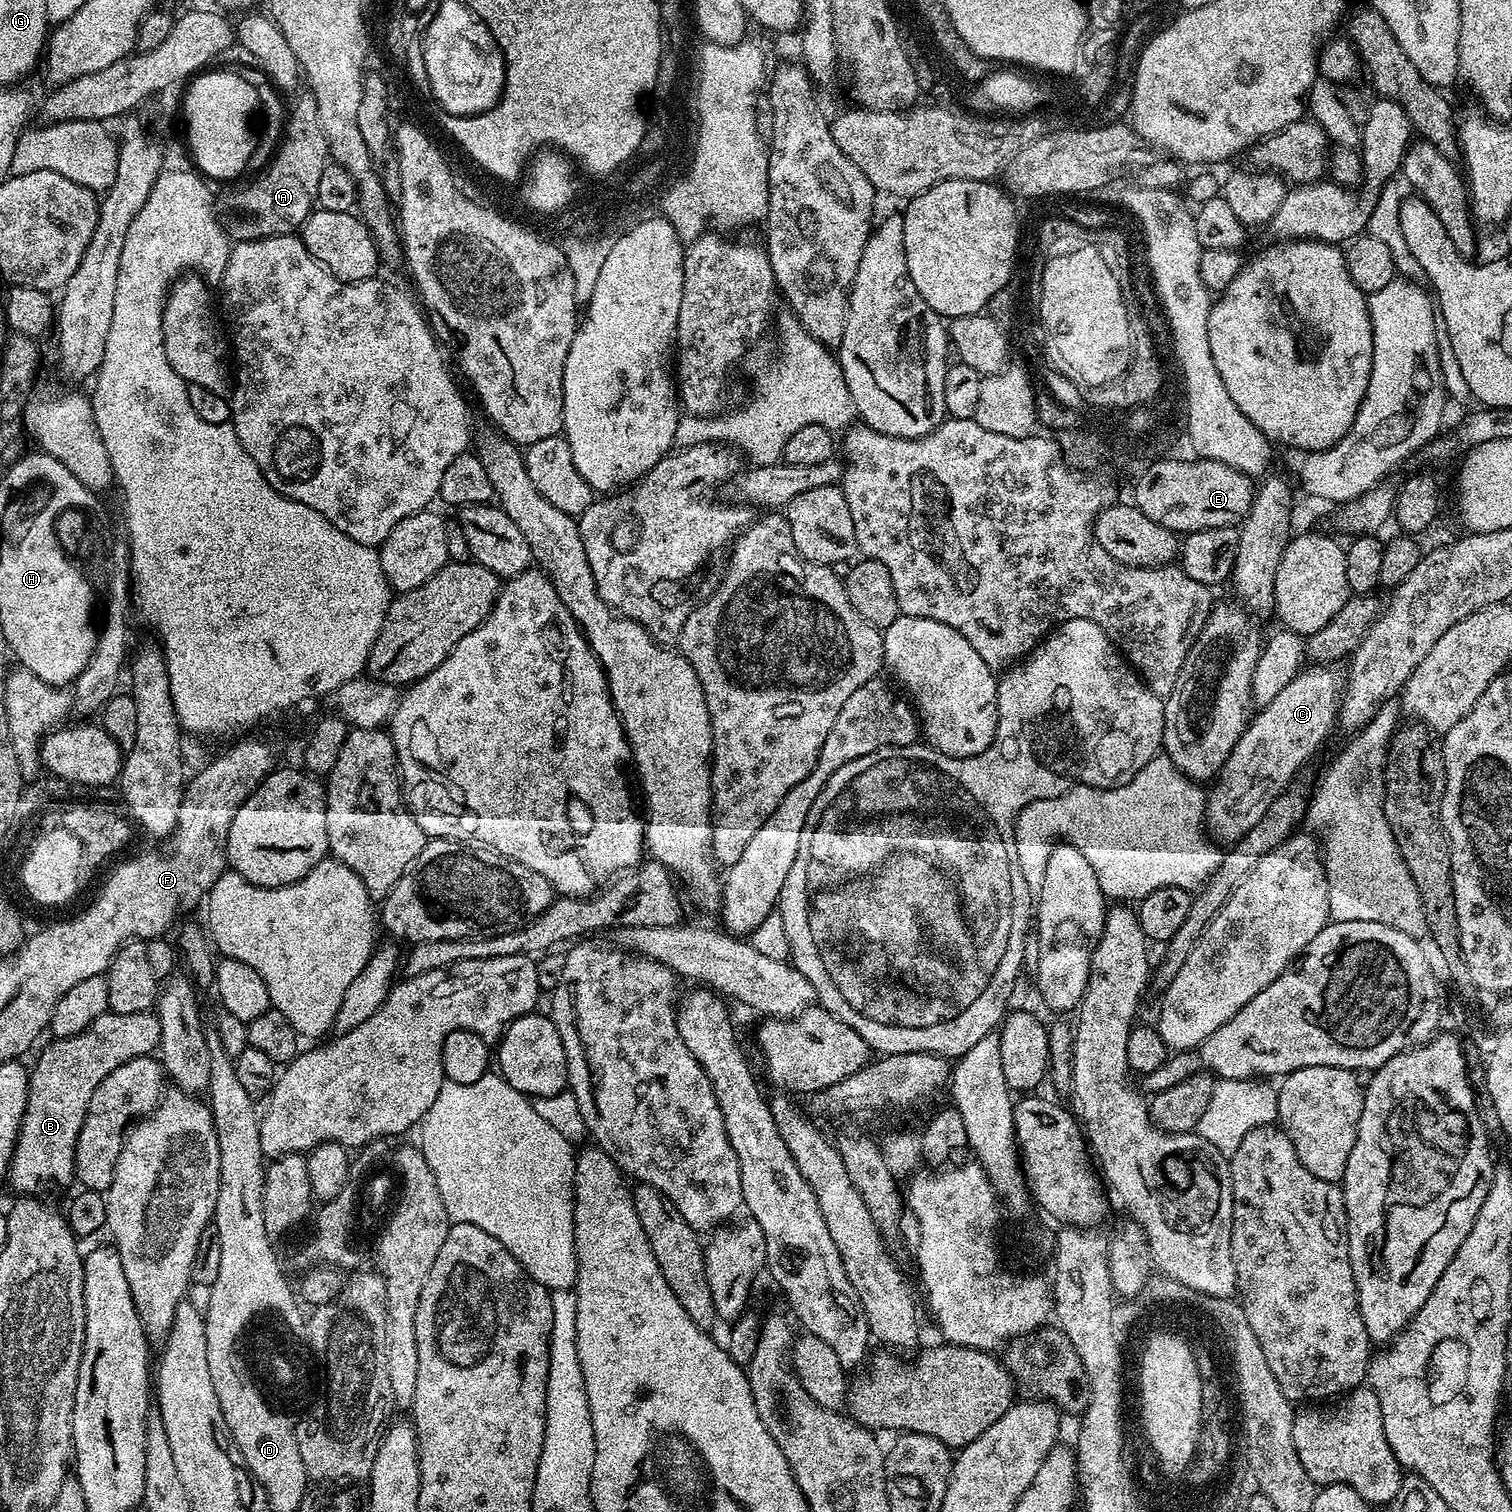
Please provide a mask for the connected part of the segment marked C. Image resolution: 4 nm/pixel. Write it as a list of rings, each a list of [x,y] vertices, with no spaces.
[[[1310,666],[1301,670],[1292,679],[1290,686],[1286,686],[1280,693],[1274,694],[1274,702],[1263,705],[1249,719],[1247,728],[1240,735],[1234,750],[1230,752],[1230,758],[1220,768],[1220,775],[1211,785],[1212,792],[1210,788],[1206,796],[1206,828],[1217,841],[1241,840],[1251,828],[1258,826],[1262,814],[1266,814],[1266,810],[1270,810],[1270,802],[1274,802],[1274,798],[1278,798],[1285,792],[1291,785],[1288,783],[1299,774],[1300,767],[1327,742],[1332,727],[1335,729],[1338,724],[1342,695],[1342,676],[1334,669],[1335,667],[1332,666]]]

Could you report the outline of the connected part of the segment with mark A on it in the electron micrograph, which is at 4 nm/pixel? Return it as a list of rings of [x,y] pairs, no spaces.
[[[301,91],[296,98],[290,104],[290,115],[282,132],[284,141],[276,157],[269,162],[268,169],[253,180],[245,179],[225,187],[228,189],[221,196],[219,193],[215,201],[220,224],[233,241],[261,240],[299,233],[306,218],[317,207],[318,182],[321,181],[322,170],[330,162],[328,143],[318,118],[318,102],[314,102],[311,92]]]

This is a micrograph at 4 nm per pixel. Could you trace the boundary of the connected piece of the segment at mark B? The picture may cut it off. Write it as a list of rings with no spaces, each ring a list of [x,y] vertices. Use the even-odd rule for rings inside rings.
[[[109,1010],[103,1012],[98,1018],[94,1018],[94,1022],[90,1022],[90,1026],[86,1026],[86,1030],[82,1030],[73,1036],[61,1036],[53,1039],[51,1042],[53,1044],[37,1058],[36,1065],[31,1065],[28,1074],[28,1101],[26,1102],[26,1110],[24,1111],[24,1121],[20,1124],[20,1133],[16,1139],[14,1154],[12,1155],[12,1161],[8,1167],[8,1175],[6,1177],[7,1183],[12,1183],[12,1188],[16,1191],[16,1194],[37,1193],[37,1189],[45,1183],[73,1183],[76,1174],[76,1143],[78,1142],[78,1134],[82,1130],[82,1122],[86,1118],[86,1110],[90,1106],[90,1098],[94,1098],[94,1090],[98,1090],[98,1082],[102,1082],[102,1078],[106,1078],[106,1074],[110,1074],[110,1070],[118,1070],[118,1066],[122,1066],[122,1062],[130,1062],[139,1056],[151,1056],[159,1049],[159,1018],[155,1011],[139,1012],[138,1014],[118,1014]]]

